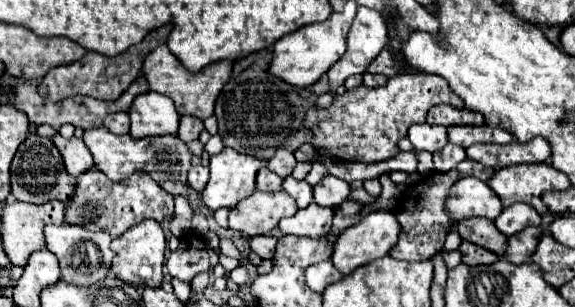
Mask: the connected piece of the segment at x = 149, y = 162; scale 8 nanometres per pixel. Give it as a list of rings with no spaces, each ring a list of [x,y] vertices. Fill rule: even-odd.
[[[99,126],[93,130],[85,130],[83,140],[95,158],[97,170],[105,172],[109,180],[113,180],[113,182],[125,180],[135,170],[143,170],[149,174],[151,172],[169,172],[169,174],[177,176],[177,190],[169,190],[169,192],[173,196],[175,194],[187,196],[185,186],[187,186],[187,170],[191,166],[191,152],[187,150],[187,146],[177,136],[157,136],[157,138],[133,138],[131,134],[115,136],[113,132],[105,130],[105,126]],[[165,154],[169,158],[165,158]],[[173,156],[177,156],[177,158],[173,158]]]

